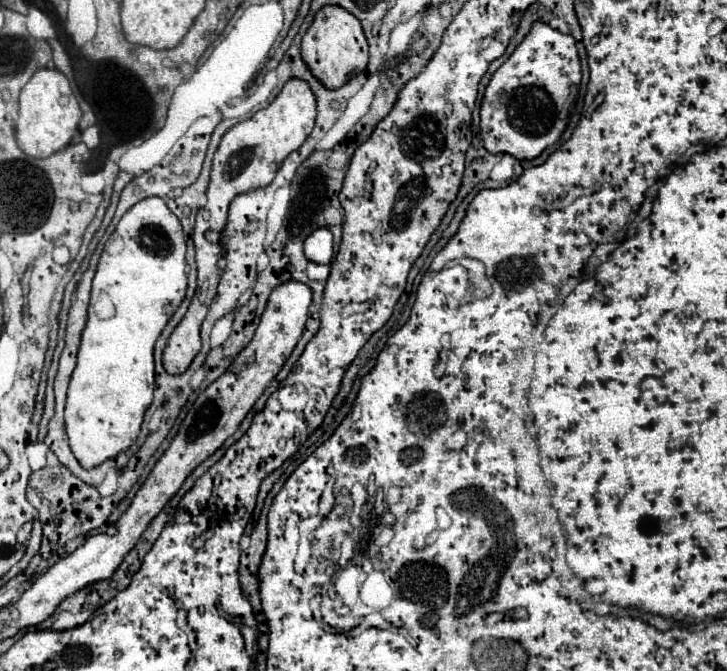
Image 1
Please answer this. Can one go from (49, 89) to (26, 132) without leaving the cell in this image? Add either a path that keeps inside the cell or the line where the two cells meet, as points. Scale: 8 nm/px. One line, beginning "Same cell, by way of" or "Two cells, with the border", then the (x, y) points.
Same cell, by way of (46, 115)

